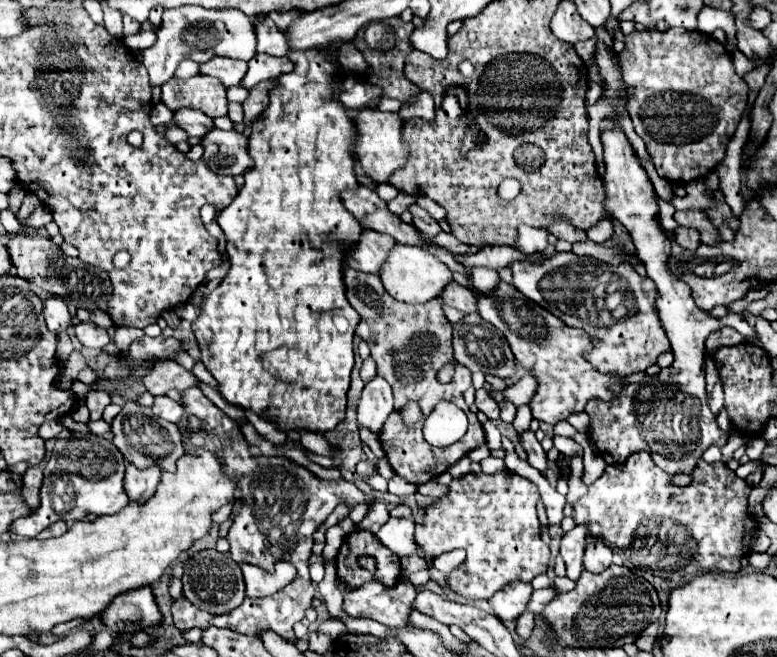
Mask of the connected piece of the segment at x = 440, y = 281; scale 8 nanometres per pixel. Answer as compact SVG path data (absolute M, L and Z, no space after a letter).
M397 243L383 265L381 281L385 289L403 303L427 303L443 293L443 289L453 281L453 273L433 253L419 247L407 247L407 245L403 247Z

